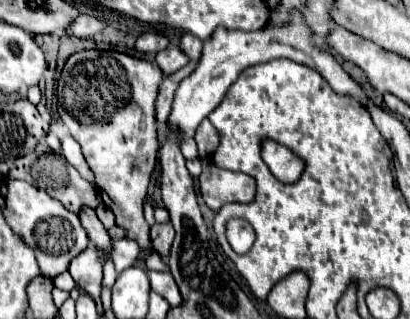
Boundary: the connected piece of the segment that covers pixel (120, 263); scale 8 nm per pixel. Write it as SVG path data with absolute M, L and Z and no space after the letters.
M121 239L121 241L113 241L113 263L117 273L121 273L123 269L131 267L135 263L139 255L139 245L133 239Z

